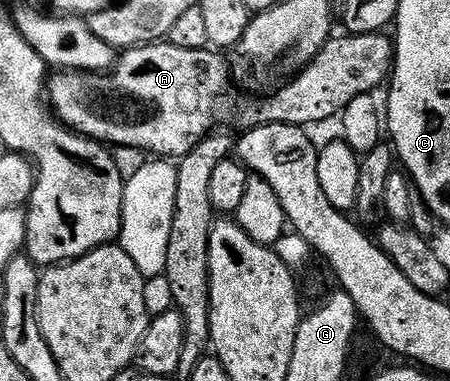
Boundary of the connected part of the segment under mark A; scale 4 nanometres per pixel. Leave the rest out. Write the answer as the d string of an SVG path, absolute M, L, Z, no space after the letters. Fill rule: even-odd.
M384 34L329 37L301 70L295 71L293 77L260 103L240 102L236 106L228 83L228 66L215 49L178 48L178 44L167 40L132 46L117 57L107 72L61 69L47 79L46 98L55 117L78 134L105 144L117 142L120 146L153 150L156 153L153 155L178 160L208 137L215 122L226 121L235 110L244 128L259 126L261 122L285 122L308 128L311 122L335 119L354 96L373 93L375 86L389 77L394 42ZM104 98L112 106L124 102L124 110L104 110Z

